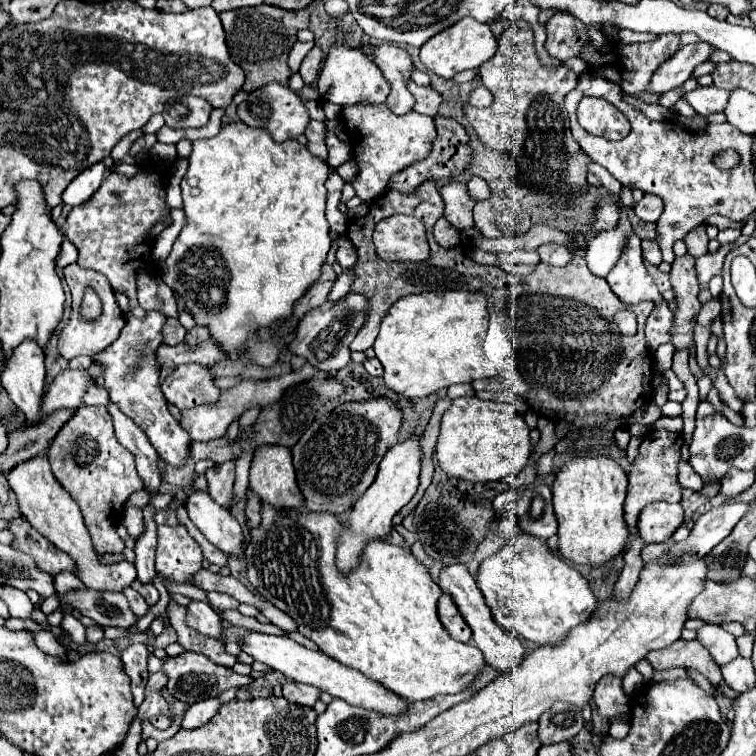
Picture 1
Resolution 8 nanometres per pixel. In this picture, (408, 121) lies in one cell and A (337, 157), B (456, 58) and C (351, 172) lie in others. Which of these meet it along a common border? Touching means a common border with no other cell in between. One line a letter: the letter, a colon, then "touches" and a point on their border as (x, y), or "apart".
A: touches (350, 147)
B: apart
C: touches (358, 168)

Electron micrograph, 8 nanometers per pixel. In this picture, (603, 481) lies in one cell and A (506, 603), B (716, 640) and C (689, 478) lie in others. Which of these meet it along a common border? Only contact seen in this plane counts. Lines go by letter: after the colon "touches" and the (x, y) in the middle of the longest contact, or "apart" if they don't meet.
A: touches (566, 560)
B: apart
C: apart

